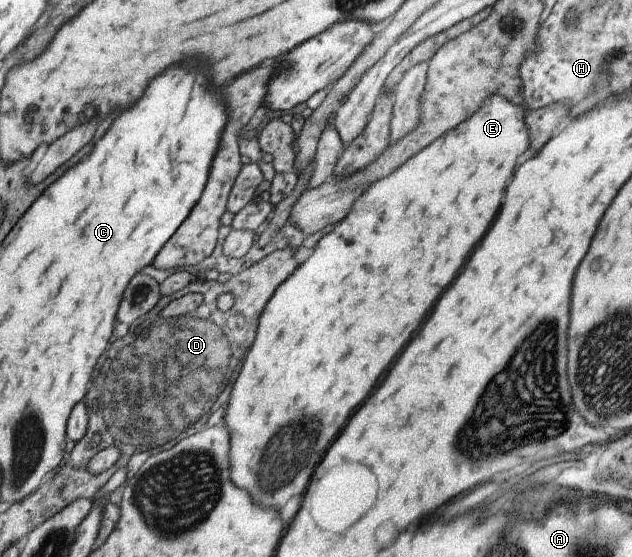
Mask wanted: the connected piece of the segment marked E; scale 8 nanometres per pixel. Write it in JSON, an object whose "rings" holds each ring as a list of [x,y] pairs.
{"rings":[[[499,95],[486,98],[474,115],[455,128],[448,130],[443,136],[436,138],[395,172],[374,182],[364,191],[352,204],[349,214],[335,225],[332,232],[319,240],[317,246],[314,247],[313,254],[275,289],[273,296],[260,314],[253,344],[250,346],[239,376],[233,384],[231,398],[229,398],[225,416],[223,416],[223,424],[227,426],[227,430],[231,430],[231,444],[229,444],[231,482],[235,486],[247,490],[255,498],[255,504],[279,510],[293,496],[299,496],[301,492],[305,492],[311,472],[319,464],[319,460],[325,454],[325,450],[329,448],[329,444],[335,440],[335,436],[345,426],[349,416],[371,394],[373,386],[379,382],[383,372],[391,366],[395,356],[405,348],[409,338],[417,332],[417,328],[425,320],[425,314],[429,314],[429,310],[433,308],[433,304],[437,302],[441,292],[455,280],[461,266],[471,256],[473,248],[481,242],[481,238],[489,230],[491,220],[497,216],[501,202],[503,202],[503,194],[505,194],[503,188],[509,184],[509,180],[515,172],[515,160],[530,148],[530,135],[524,118],[525,114],[521,104],[511,104]]]}

